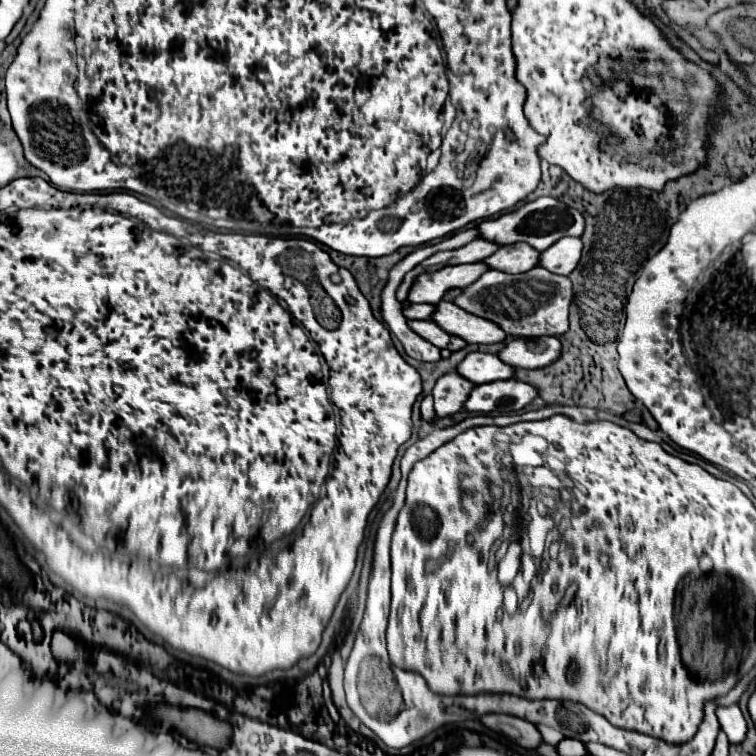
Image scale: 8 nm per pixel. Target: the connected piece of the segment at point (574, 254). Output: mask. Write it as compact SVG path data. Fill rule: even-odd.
M565 236L563 240L549 246L545 252L541 252L539 266L555 272L555 274L571 274L581 258L583 252L583 240Z

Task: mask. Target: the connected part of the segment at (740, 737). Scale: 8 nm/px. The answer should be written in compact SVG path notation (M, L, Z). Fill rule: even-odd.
M737 704L733 706L721 706L717 708L717 718L721 724L721 730L727 734L731 744L741 744L747 736L747 722L739 710Z

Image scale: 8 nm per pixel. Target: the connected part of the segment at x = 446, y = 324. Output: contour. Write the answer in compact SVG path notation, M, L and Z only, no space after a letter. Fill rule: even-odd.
M439 302L433 320L445 332L461 336L469 344L495 344L505 340L505 332L501 326L487 318L471 316L471 312L465 312L453 302Z

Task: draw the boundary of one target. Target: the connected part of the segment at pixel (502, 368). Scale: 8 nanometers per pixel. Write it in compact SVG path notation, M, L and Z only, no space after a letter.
M471 352L457 366L457 372L467 380L477 380L475 384L487 384L495 380L507 380L515 376L515 368L505 364L497 354Z

